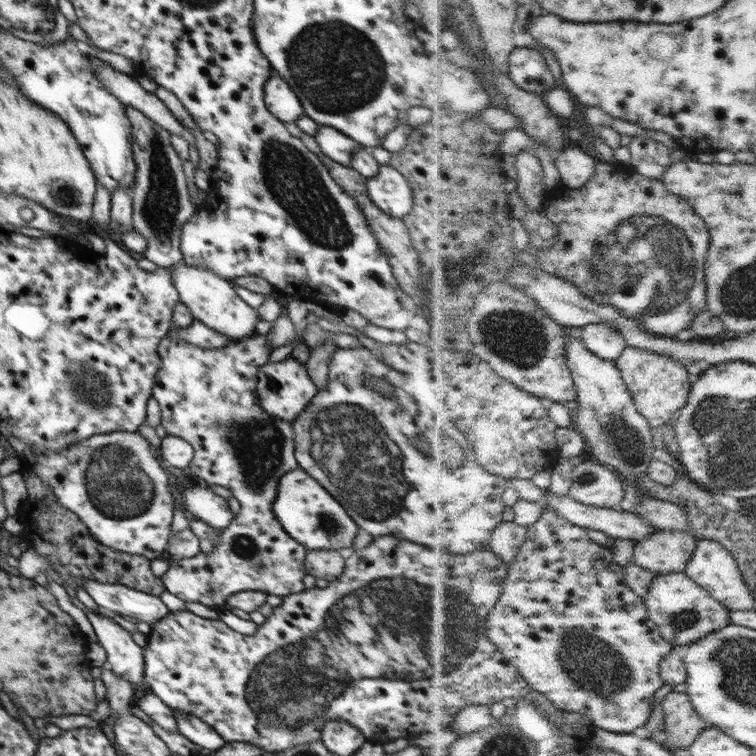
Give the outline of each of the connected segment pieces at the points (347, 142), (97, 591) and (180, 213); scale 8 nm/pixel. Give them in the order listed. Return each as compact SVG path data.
M320 126L316 131L315 138L317 146L325 156L346 167L351 167L352 154L356 150L360 150L360 148L368 150L331 126Z
M84 578L84 589L111 614L135 618L140 623L152 624L161 621L169 613L160 597L146 594L124 585L102 584L91 578Z
M126 106L126 116L132 125L132 153L136 162L132 195L132 230L139 232L147 242L144 258L159 267L172 267L182 262L180 248L182 225L186 224L197 210L194 210L188 193L182 160L171 144L171 134L159 124L144 116L143 112Z

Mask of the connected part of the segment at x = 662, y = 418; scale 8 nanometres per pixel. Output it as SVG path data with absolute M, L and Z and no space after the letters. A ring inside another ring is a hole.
M628 345L617 362L623 370L623 377L627 385L633 392L637 407L642 414L646 415L651 426L656 430L669 424L670 420L676 414L681 414L683 408L688 404L695 379L688 372L687 364L681 360L655 350Z

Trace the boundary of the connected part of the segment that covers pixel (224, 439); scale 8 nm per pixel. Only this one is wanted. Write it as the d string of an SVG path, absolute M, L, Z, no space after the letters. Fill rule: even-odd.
M167 334L157 346L161 369L155 378L152 398L160 405L162 427L168 435L183 438L192 445L195 455L187 470L189 475L193 479L202 478L209 485L228 488L241 506L230 526L222 529L212 553L198 553L185 559L171 558L168 569L159 569L166 590L185 602L200 602L218 609L225 607L228 598L239 592L260 591L286 597L305 589L302 578L307 574L305 556L308 550L284 530L273 513L280 478L300 467L295 457L293 428L288 422L272 419L271 414L260 406L256 394L258 369L268 363L272 351L267 335L260 334L217 349L203 349Z

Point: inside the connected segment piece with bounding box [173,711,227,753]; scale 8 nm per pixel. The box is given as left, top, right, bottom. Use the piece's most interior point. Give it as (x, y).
(197, 731)

